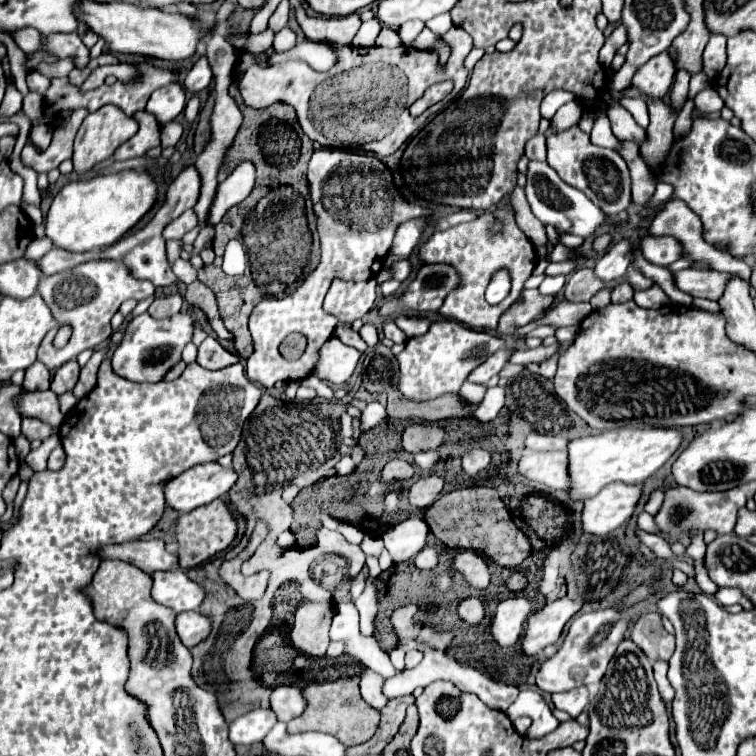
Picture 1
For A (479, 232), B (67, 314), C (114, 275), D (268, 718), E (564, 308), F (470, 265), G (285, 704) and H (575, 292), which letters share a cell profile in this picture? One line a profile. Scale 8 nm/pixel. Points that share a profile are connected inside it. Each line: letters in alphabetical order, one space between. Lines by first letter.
A F
B C
D
E
G
H

